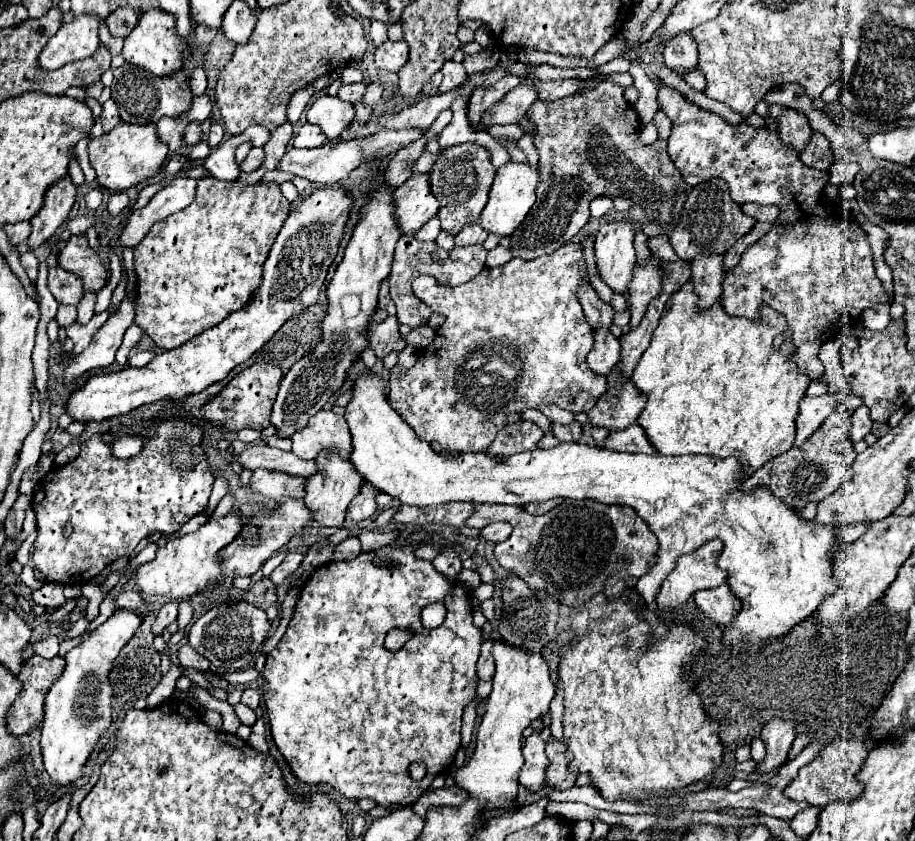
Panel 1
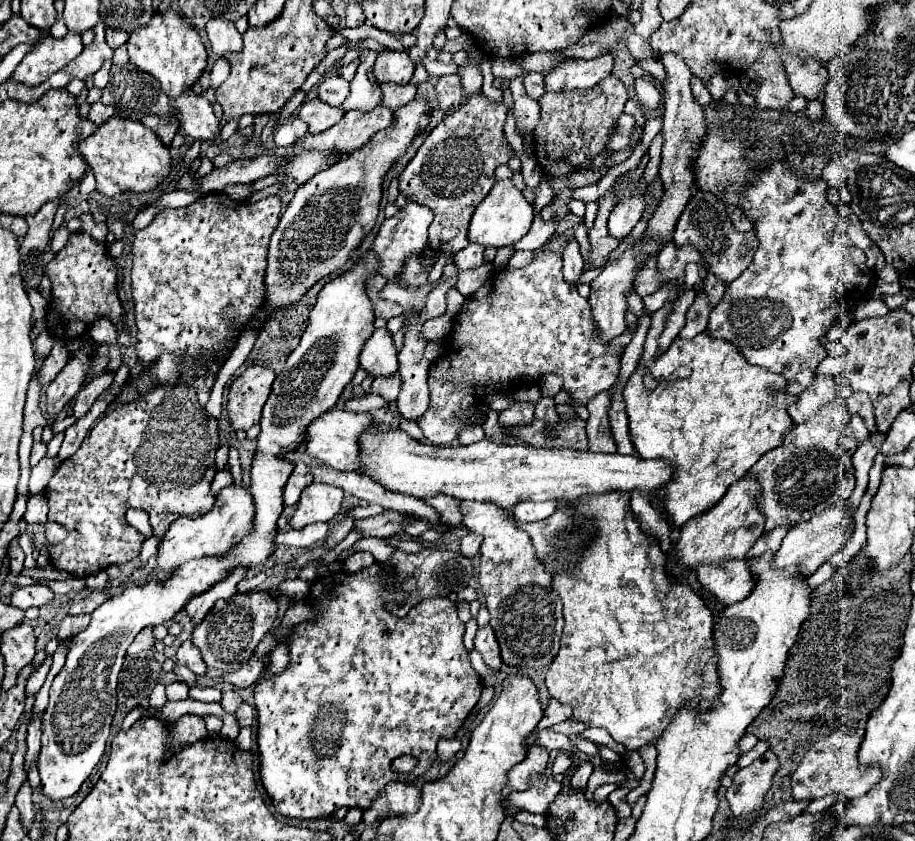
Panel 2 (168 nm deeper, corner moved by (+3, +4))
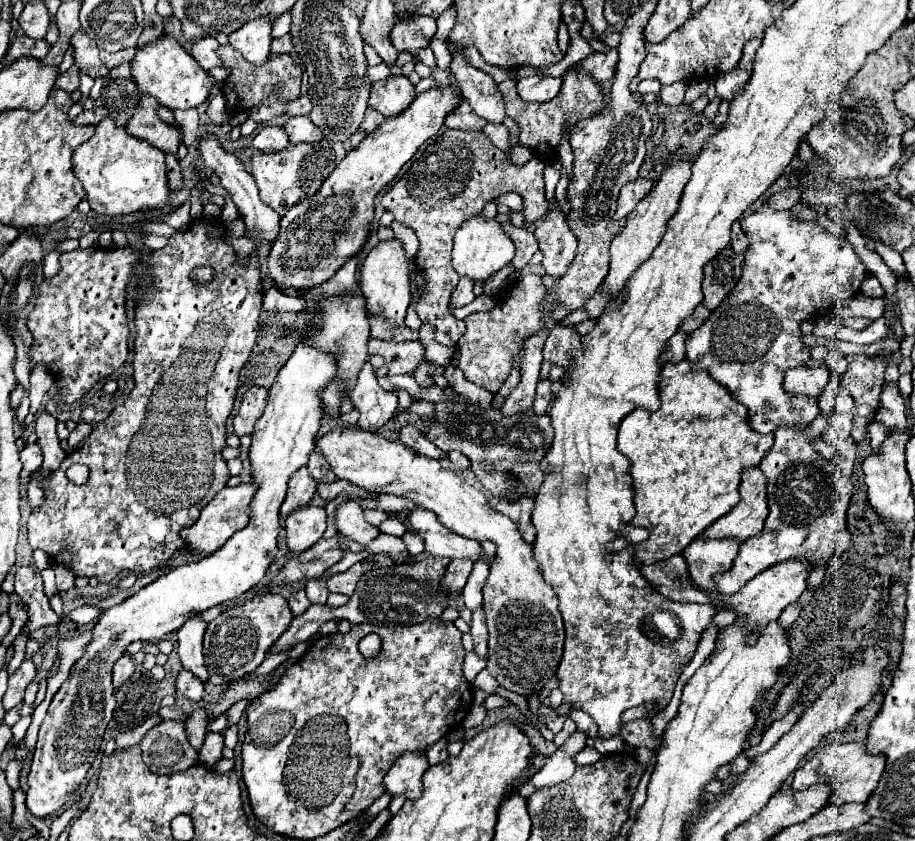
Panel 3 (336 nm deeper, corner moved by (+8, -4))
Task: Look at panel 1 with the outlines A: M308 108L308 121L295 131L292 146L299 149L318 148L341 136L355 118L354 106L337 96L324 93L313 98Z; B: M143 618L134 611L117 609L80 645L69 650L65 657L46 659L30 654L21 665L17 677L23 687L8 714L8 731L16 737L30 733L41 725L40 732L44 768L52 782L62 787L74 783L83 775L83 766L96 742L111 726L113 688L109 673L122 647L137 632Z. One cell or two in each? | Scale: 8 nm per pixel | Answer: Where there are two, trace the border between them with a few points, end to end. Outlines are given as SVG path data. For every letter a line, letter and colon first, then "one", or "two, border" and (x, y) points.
A: two, border (307, 122), (315, 123), (329, 140)
B: two, border (65, 657), (61, 673), (44, 696), (41, 724)

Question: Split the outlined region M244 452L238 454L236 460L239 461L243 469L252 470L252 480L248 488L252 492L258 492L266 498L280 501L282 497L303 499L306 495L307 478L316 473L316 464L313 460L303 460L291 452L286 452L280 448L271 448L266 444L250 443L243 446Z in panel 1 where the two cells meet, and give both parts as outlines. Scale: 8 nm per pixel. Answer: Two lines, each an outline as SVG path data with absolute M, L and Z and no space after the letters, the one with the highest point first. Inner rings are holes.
M250 443L243 446L244 452L238 454L236 460L239 461L243 469L256 470L257 468L269 471L284 472L292 476L299 476L307 479L316 473L316 464L313 460L303 460L291 452L286 452L280 448L271 448L266 444Z
M262 468L253 470L248 488L266 498L280 501L282 497L303 499L306 495L307 479L284 472L269 471Z

